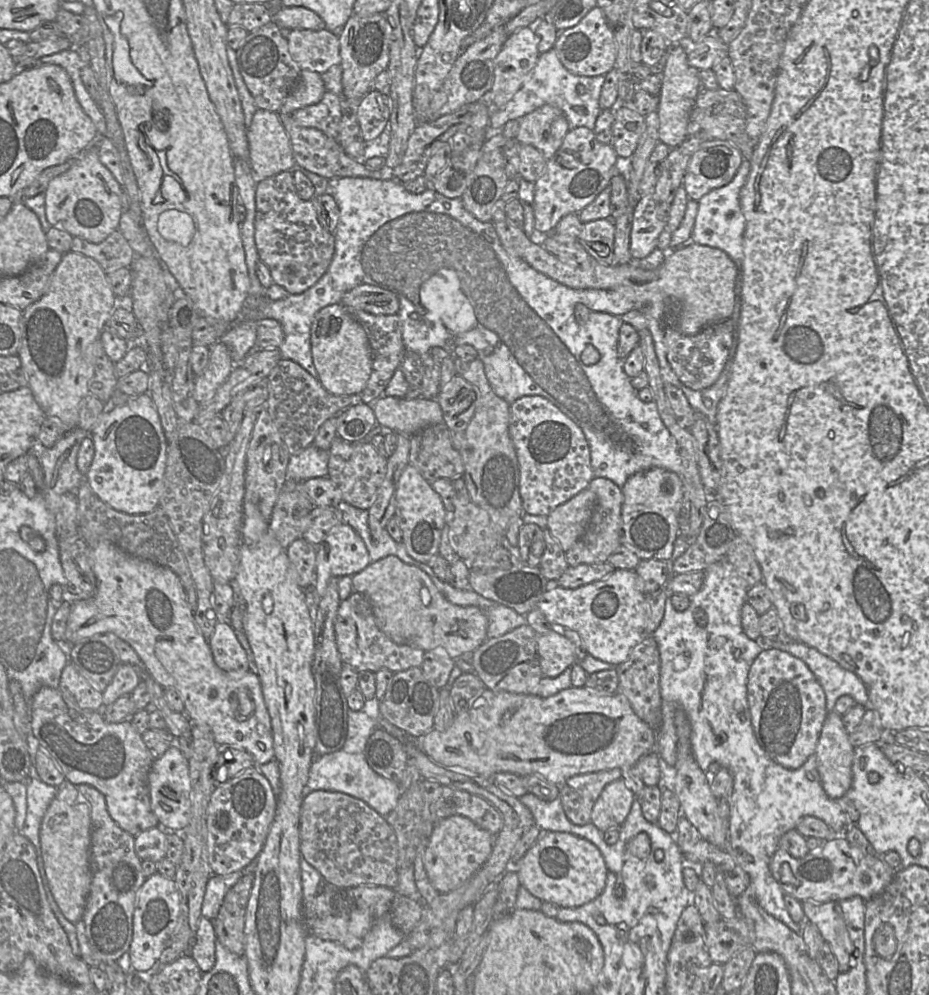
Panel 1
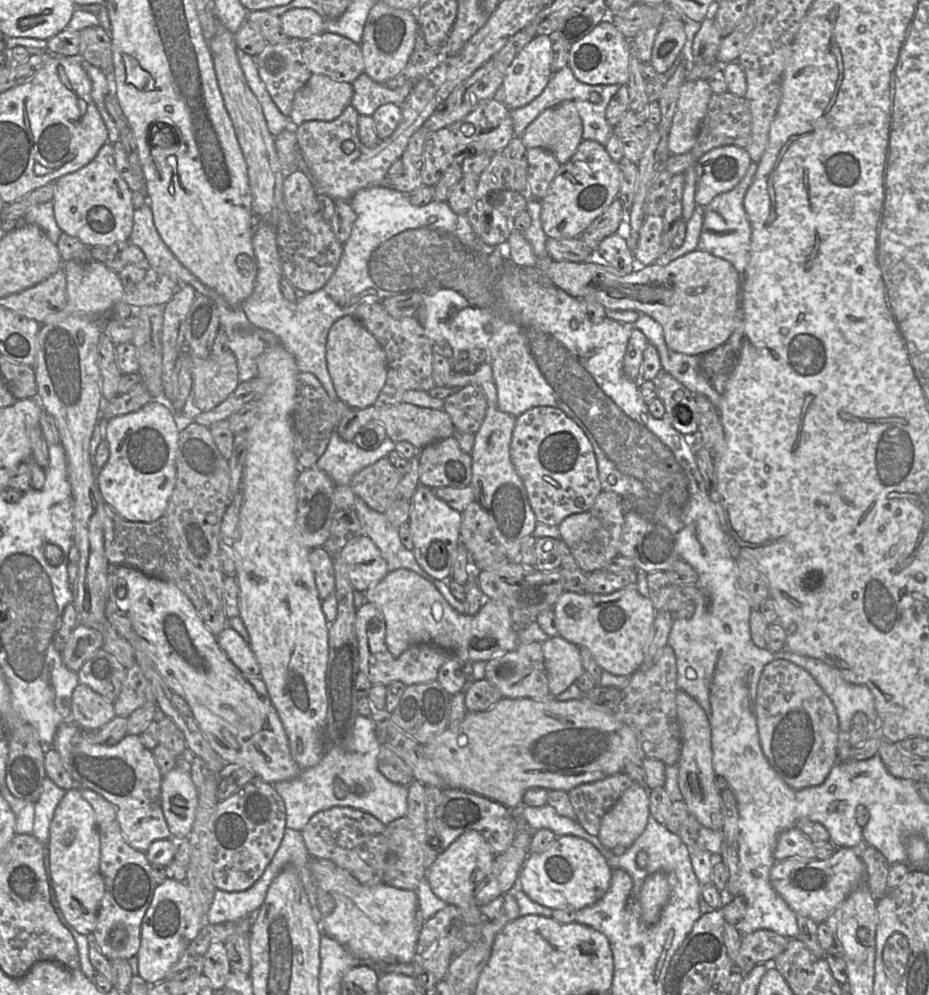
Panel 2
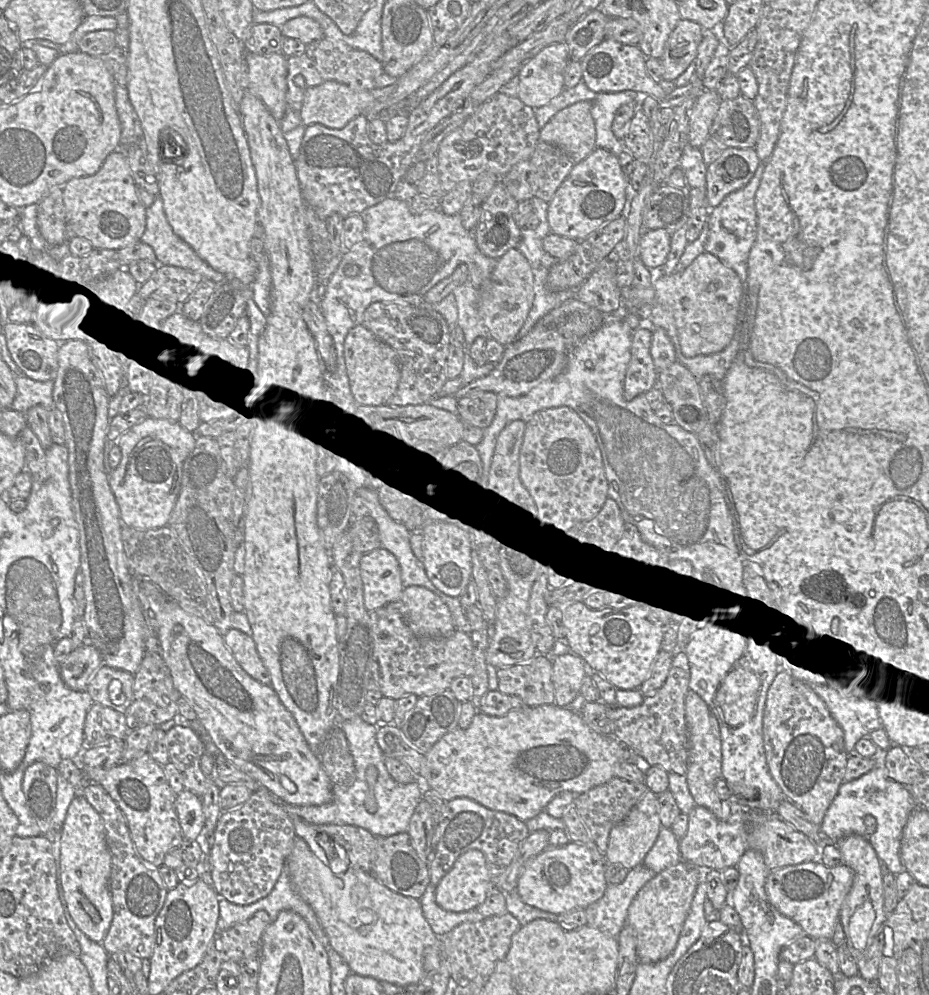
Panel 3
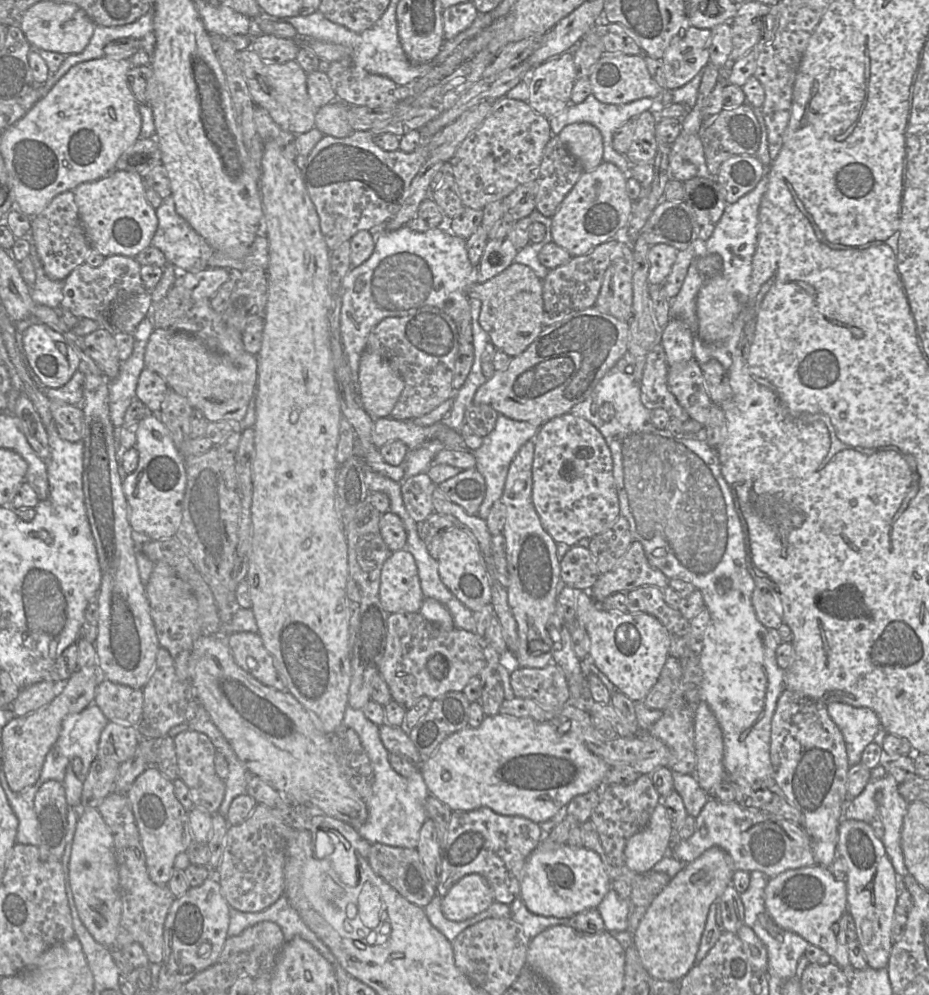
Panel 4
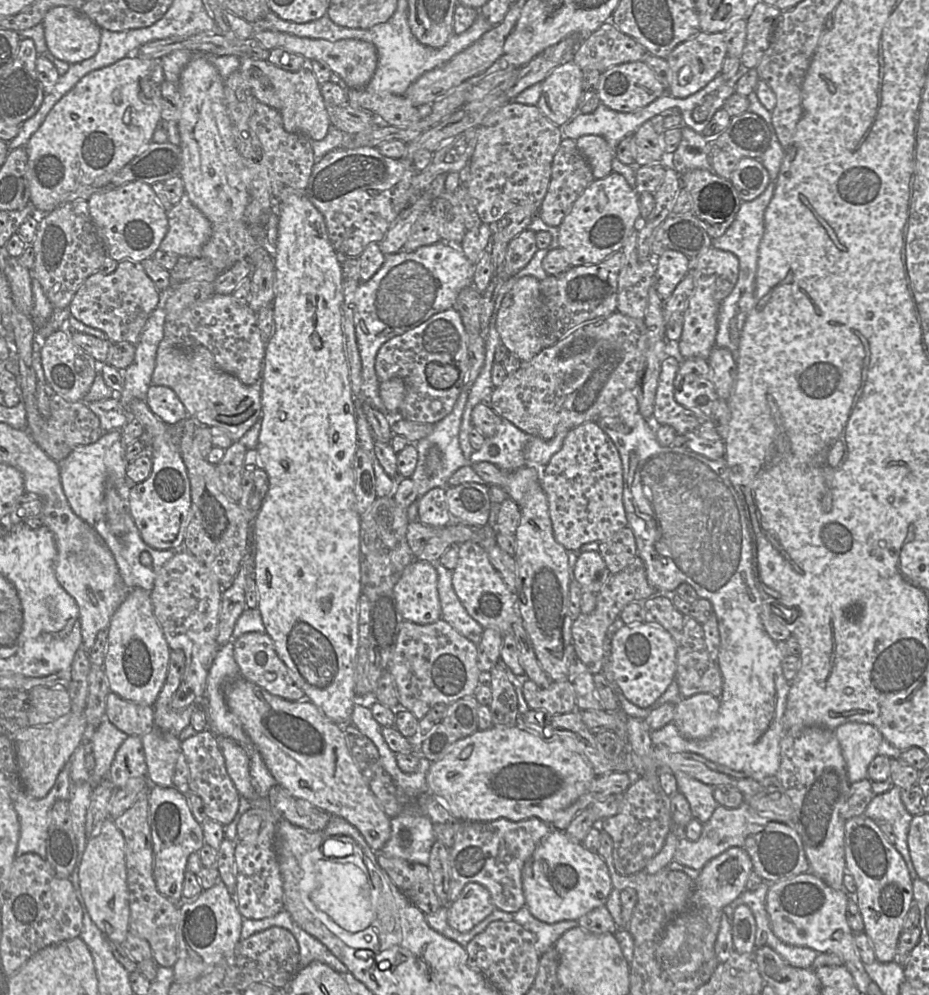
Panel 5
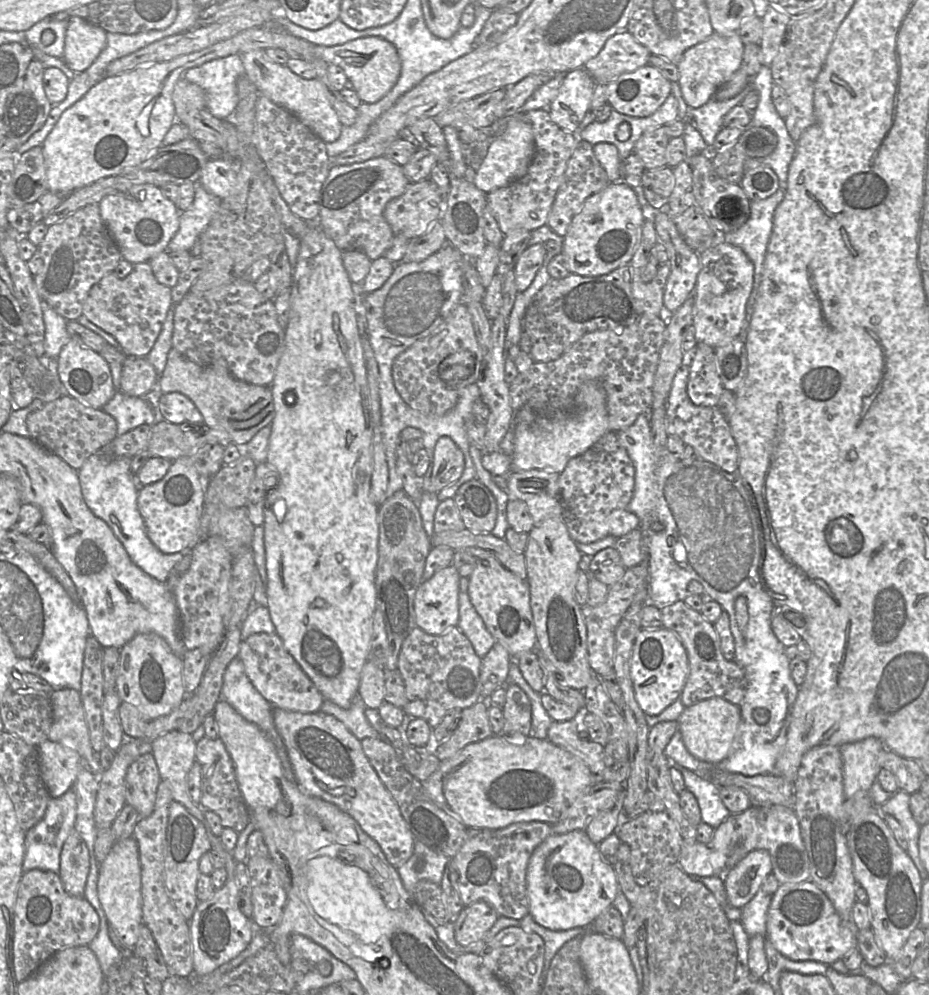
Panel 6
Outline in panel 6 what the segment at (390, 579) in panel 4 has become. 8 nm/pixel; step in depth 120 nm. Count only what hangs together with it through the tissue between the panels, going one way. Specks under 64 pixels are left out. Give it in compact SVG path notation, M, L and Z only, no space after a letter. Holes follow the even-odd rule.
M452 565L422 581L414 598L416 624L431 635L441 635L459 621L459 571Z

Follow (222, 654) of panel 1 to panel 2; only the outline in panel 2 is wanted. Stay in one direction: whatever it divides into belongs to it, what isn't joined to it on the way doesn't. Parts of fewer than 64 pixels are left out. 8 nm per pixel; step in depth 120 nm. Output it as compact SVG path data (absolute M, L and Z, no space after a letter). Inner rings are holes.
M227 625L225 629L216 636L220 648L224 651L230 661L244 674L260 676L260 665L243 637Z

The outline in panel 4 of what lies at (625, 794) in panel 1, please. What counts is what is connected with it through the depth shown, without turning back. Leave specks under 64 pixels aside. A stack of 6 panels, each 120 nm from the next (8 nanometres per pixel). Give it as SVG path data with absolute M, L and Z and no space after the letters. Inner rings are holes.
M660 802L653 811L648 825L633 835L624 849L625 865L631 871L651 871L671 848L672 827L667 812Z

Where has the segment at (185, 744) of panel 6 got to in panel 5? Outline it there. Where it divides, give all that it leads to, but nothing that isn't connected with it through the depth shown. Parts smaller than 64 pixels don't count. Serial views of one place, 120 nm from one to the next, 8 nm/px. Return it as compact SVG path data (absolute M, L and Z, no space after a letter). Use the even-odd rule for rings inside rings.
M153 729L141 736L147 764L147 777L151 785L174 787L175 765L182 753L178 736Z

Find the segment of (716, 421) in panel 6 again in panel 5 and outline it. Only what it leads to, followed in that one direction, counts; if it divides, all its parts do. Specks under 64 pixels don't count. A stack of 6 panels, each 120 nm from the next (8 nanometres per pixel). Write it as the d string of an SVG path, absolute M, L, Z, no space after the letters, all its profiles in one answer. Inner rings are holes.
M667 355L661 363L661 371L658 380L658 386L655 396L653 423L654 425L669 425L673 427L676 434L681 434L686 439L687 446L693 451L706 458L717 460L724 459L725 454L725 441L719 435L716 427L710 417L698 414L685 406L679 404L674 397L674 380L679 369L680 362L674 356Z

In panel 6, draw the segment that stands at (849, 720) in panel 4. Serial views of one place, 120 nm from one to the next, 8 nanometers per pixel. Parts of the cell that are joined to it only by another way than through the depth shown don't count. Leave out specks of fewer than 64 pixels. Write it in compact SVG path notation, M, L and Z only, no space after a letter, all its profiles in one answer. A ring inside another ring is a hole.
M875 737L844 743L839 746L843 761L845 799L858 791L870 791L881 769L880 758L887 749Z

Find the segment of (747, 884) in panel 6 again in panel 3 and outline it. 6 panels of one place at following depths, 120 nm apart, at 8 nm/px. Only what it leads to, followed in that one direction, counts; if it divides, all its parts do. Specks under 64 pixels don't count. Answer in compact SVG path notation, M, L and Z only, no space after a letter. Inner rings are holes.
M689 862L678 863L656 874L638 892L630 905L627 924L635 931L640 962L661 961L674 950L700 882L701 871Z

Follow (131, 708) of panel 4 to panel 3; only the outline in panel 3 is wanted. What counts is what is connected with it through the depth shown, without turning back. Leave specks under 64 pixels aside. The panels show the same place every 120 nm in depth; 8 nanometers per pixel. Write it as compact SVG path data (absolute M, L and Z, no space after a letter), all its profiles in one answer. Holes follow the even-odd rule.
M102 665L90 680L86 691L92 700L125 713L133 700L133 674Z

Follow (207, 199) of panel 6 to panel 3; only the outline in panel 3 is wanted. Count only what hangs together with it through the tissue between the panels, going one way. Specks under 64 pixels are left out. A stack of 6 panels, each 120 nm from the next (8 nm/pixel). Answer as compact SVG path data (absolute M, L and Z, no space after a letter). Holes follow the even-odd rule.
M156 196L153 204L146 208L146 228L140 241L153 248L158 264L178 266L198 272L215 283L226 283L228 280L175 234L166 218L160 196Z

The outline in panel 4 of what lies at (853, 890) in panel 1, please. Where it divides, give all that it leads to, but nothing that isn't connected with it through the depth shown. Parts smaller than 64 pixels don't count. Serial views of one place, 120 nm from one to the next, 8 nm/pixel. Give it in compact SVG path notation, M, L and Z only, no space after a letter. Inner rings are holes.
M815 864L787 870L768 880L765 906L772 920L781 928L796 933L809 944L826 951L841 968L849 966L846 940L847 884L830 871Z

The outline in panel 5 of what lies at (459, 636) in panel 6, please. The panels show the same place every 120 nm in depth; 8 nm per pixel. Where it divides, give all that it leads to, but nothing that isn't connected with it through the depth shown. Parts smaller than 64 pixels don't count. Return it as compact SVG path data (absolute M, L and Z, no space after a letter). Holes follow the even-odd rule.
M443 619L426 625L404 620L387 671L395 679L400 708L412 712L418 720L436 704L448 705L458 699L474 696L484 678L479 669L478 645L457 632Z

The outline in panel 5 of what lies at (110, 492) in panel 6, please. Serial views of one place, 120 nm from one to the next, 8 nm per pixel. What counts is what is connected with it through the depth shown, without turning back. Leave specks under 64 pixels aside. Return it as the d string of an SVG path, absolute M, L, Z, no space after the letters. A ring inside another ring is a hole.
M121 430L105 432L98 441L77 447L58 464L62 488L70 507L77 516L94 527L107 543L126 586L129 589L140 587L151 591L159 569L174 556L177 549L157 549L147 544L129 512L129 490L132 481L126 473L128 461L122 444ZM107 486L114 486L120 497L127 501L125 513L107 513L105 503ZM142 552L148 552L151 555L150 566L141 562Z

